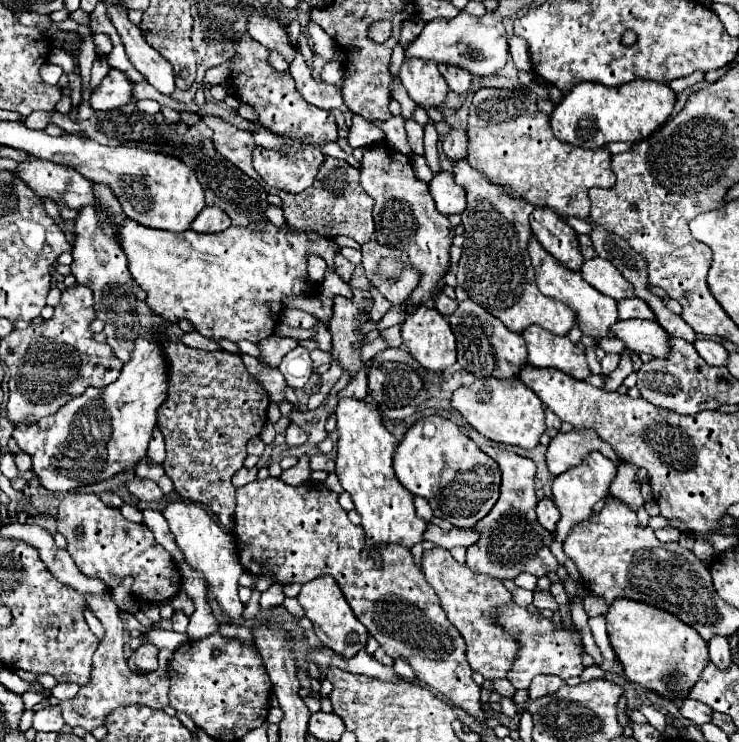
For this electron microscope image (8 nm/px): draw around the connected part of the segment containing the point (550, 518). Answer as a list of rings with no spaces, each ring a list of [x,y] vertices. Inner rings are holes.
[[[543,497],[537,505],[537,519],[539,523],[549,529],[549,531],[555,531],[555,525],[559,521],[559,509],[555,505],[555,501],[551,497]]]

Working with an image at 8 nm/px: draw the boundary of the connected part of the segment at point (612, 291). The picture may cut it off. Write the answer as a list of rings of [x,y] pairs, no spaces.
[[[595,257],[591,261],[585,261],[581,267],[581,277],[595,287],[597,291],[605,293],[613,299],[631,299],[637,297],[633,285],[621,275],[621,271],[607,259]]]

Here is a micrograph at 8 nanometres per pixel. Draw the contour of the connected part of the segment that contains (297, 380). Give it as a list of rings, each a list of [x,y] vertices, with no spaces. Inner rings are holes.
[[[297,345],[289,355],[283,357],[279,371],[283,373],[289,387],[293,389],[303,387],[309,381],[309,377],[313,375],[313,361],[309,357],[309,349]]]

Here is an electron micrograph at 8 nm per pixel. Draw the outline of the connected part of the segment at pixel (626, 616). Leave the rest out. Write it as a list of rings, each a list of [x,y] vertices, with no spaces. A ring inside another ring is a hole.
[[[615,599],[607,611],[607,633],[611,647],[625,669],[625,677],[641,687],[657,691],[665,699],[683,699],[701,669],[709,663],[707,643],[681,619],[653,605],[631,599]]]

